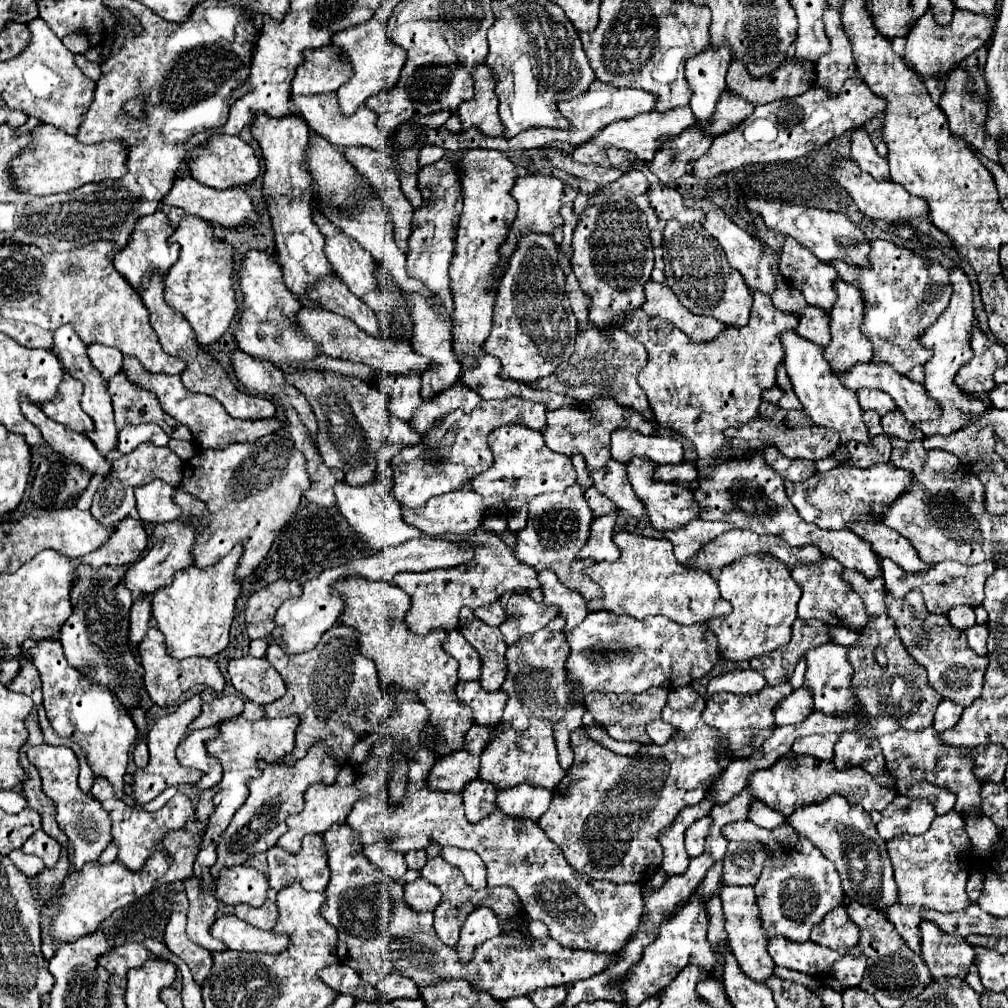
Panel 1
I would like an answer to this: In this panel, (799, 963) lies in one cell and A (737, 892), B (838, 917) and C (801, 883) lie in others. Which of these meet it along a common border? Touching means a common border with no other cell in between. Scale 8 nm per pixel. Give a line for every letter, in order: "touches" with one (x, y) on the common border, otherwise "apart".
A: touches (768, 952)
B: touches (826, 946)
C: touches (789, 939)

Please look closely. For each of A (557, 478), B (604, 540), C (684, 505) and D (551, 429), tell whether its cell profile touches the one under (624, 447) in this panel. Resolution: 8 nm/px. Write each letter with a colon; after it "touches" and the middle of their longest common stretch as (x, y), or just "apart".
A: apart
B: apart
C: touches (642, 457)
D: touches (629, 428)

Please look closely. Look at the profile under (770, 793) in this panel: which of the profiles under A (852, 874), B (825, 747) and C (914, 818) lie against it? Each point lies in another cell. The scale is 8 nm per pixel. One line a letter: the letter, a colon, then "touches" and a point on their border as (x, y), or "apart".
A: touches (828, 798)
B: touches (810, 755)
C: touches (889, 803)

